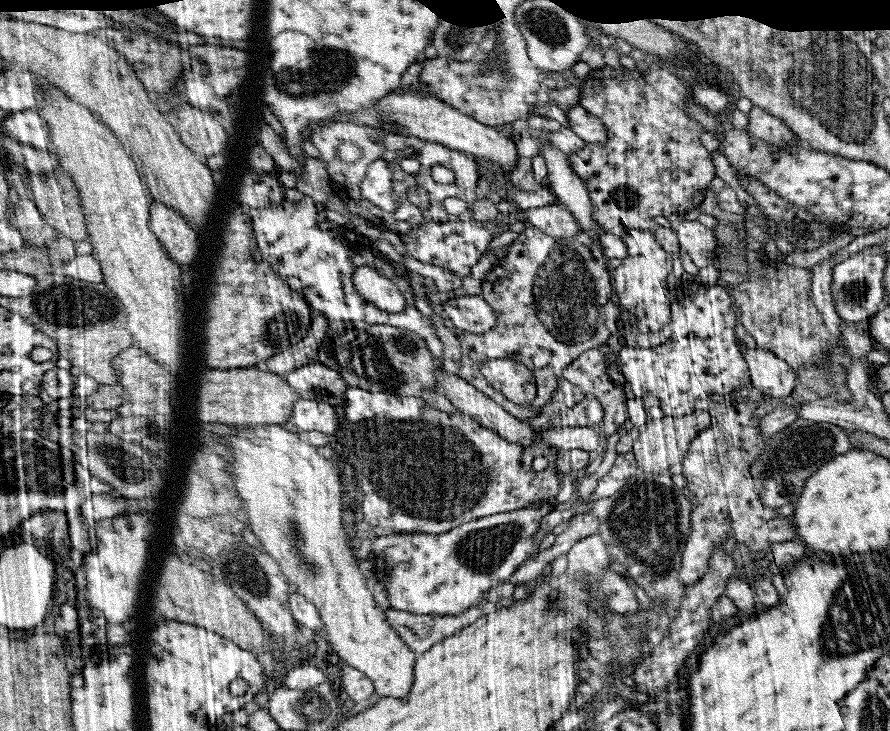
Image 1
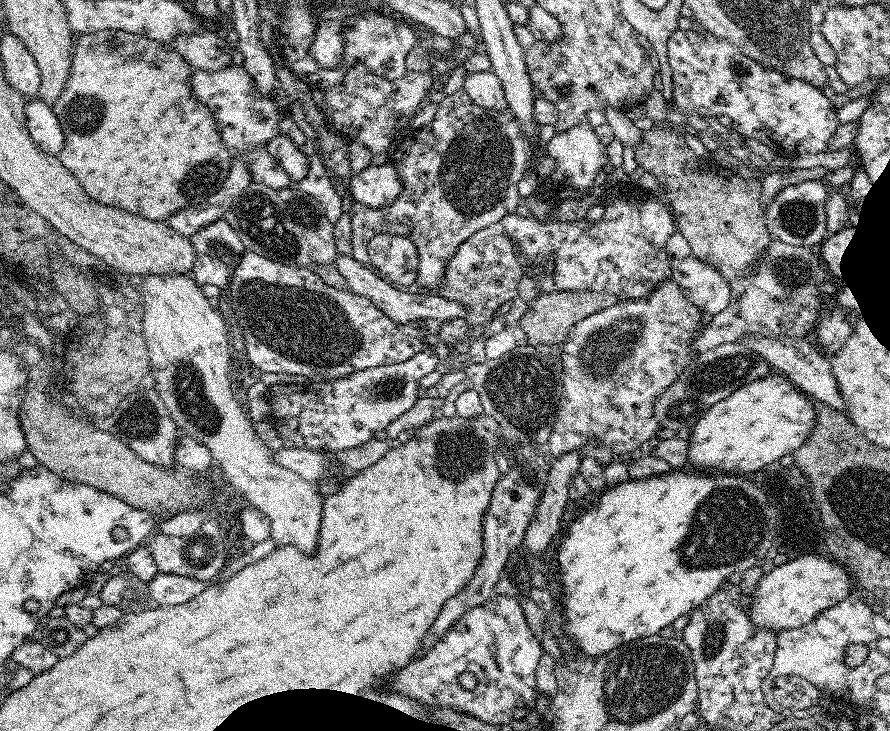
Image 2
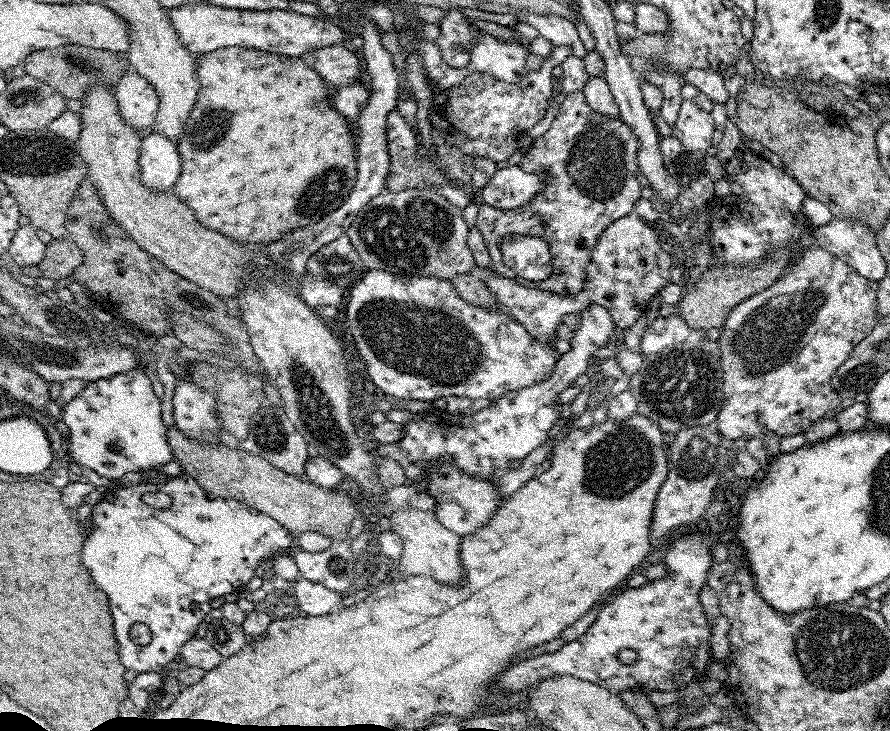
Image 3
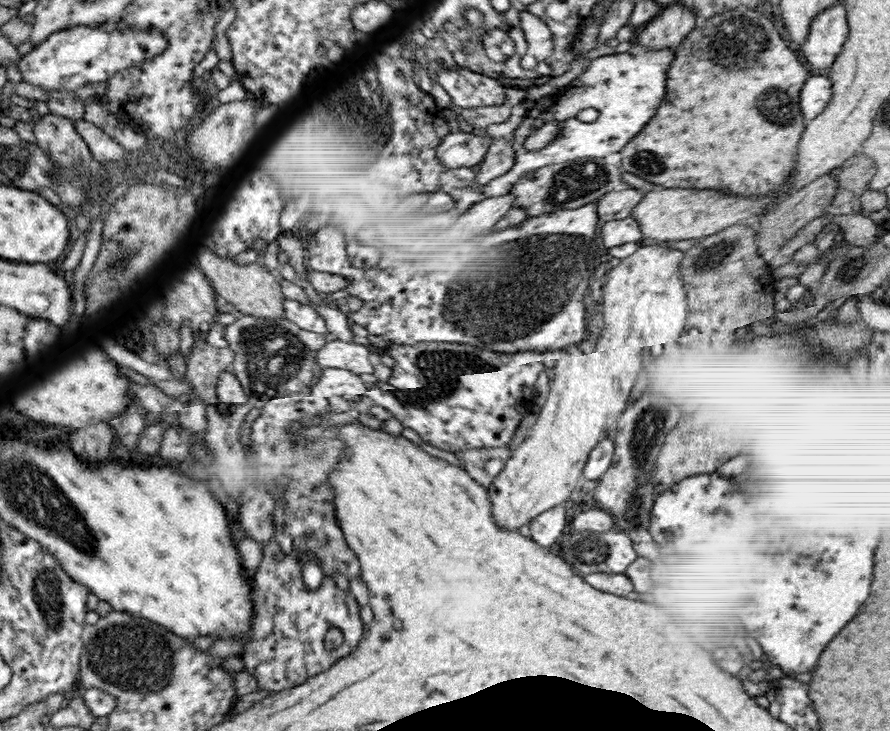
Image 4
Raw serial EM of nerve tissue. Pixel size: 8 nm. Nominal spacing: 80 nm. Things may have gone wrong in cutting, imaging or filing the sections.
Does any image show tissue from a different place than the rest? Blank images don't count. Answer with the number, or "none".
none

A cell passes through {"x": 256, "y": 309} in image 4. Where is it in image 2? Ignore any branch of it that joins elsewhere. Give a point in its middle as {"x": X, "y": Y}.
{"x": 547, "y": 322}

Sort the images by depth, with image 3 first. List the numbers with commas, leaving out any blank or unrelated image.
3, 2, 1, 4

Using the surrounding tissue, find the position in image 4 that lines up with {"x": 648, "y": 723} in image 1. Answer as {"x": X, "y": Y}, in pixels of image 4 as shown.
{"x": 262, "y": 562}

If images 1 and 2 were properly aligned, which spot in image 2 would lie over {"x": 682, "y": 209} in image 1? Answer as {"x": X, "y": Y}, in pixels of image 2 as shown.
{"x": 624, "y": 109}

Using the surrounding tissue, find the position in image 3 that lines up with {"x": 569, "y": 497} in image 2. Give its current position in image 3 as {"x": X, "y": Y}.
{"x": 736, "y": 479}

